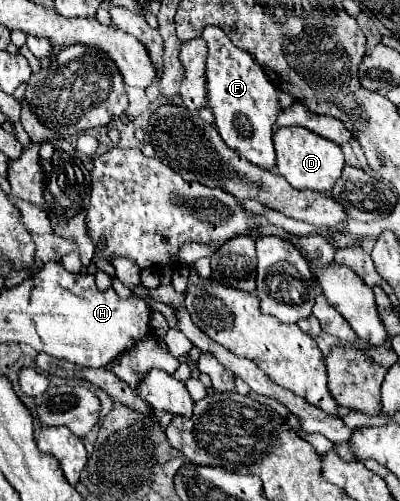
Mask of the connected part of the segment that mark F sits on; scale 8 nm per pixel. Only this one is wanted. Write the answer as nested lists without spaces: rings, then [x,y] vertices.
[[[208,25],[202,31],[202,39],[208,45],[206,59],[206,89],[208,89],[208,107],[214,113],[214,125],[222,141],[244,155],[250,163],[258,167],[274,167],[276,155],[272,145],[272,129],[276,115],[282,111],[278,101],[278,89],[270,83],[262,67],[246,53],[230,43],[220,27]]]

